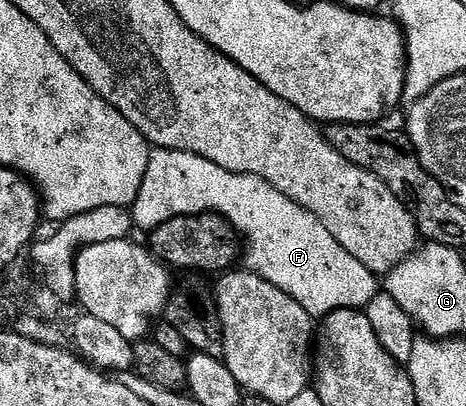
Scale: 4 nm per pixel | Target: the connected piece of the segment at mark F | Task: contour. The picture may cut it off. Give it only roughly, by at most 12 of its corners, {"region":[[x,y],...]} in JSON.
{"region":[[151,151],[133,227],[221,216],[311,318],[379,277],[260,177]]}

